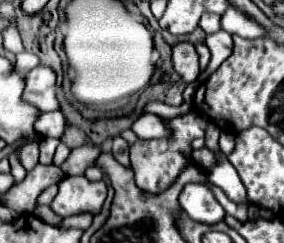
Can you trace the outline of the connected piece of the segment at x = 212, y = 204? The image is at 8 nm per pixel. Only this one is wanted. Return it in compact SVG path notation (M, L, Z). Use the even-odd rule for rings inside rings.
M187 183L179 195L179 205L201 223L219 223L225 217L225 209L215 199L207 183Z

